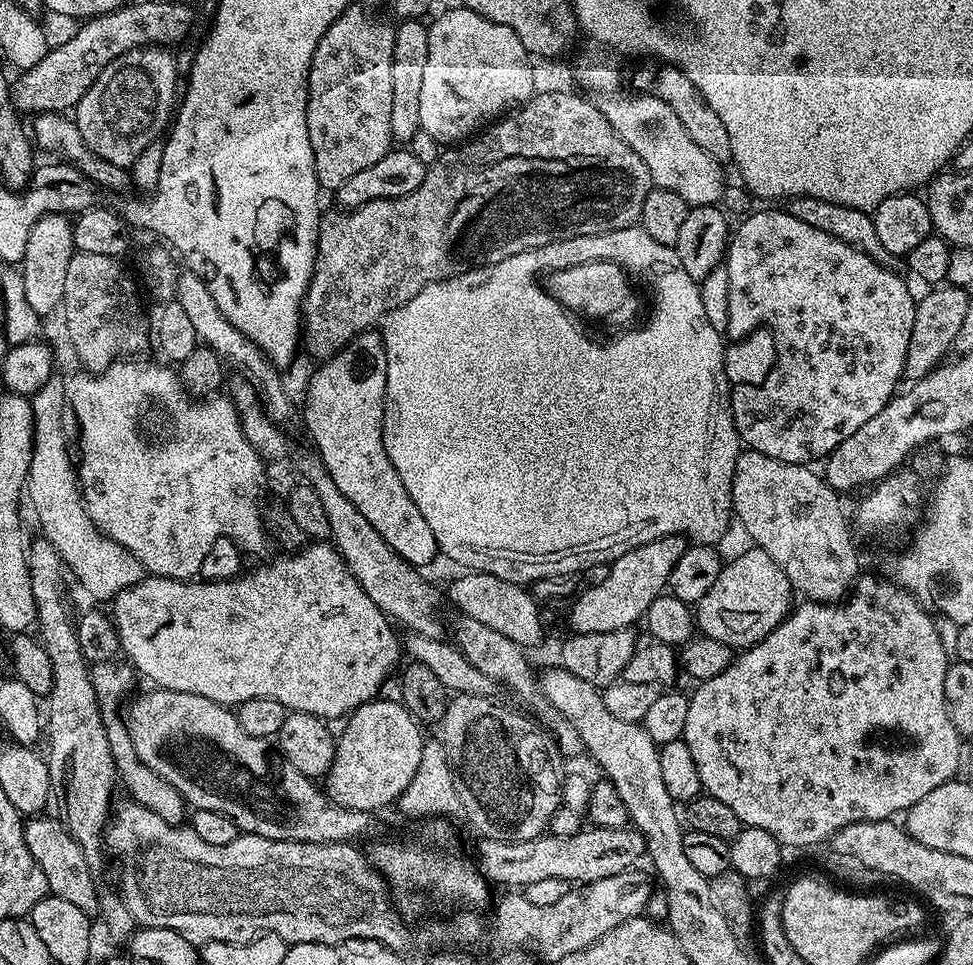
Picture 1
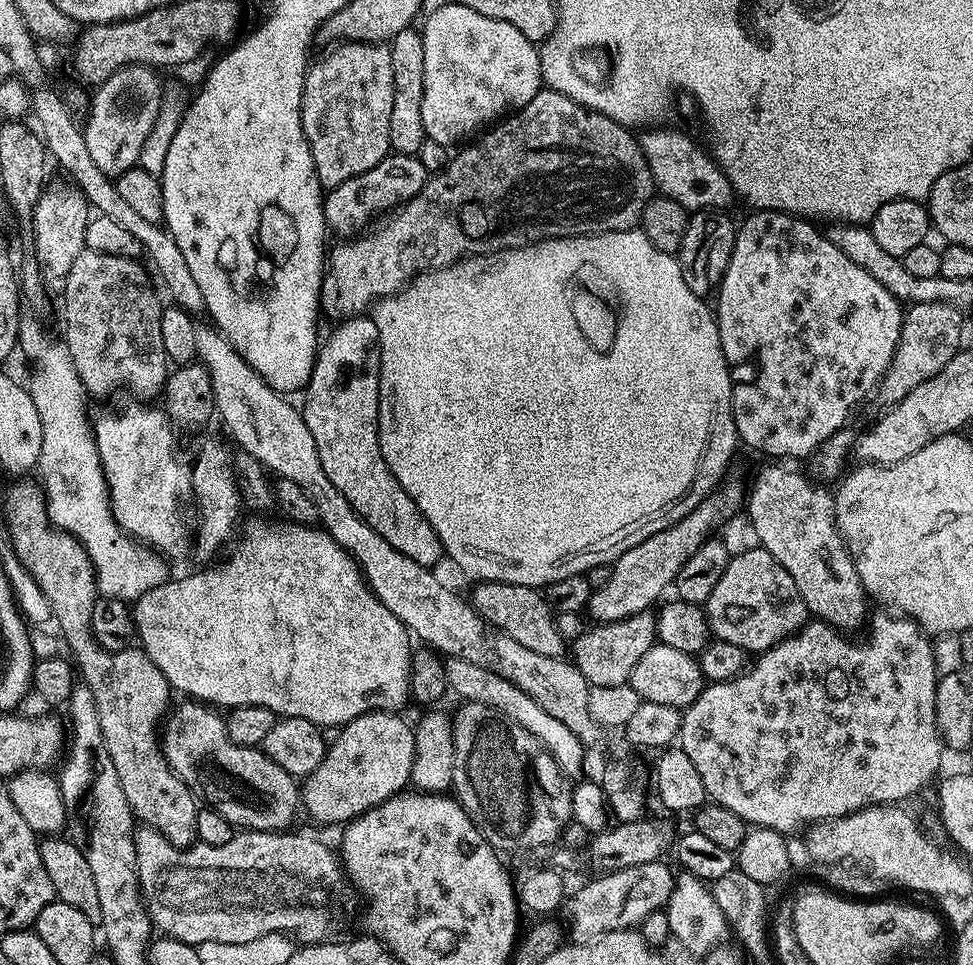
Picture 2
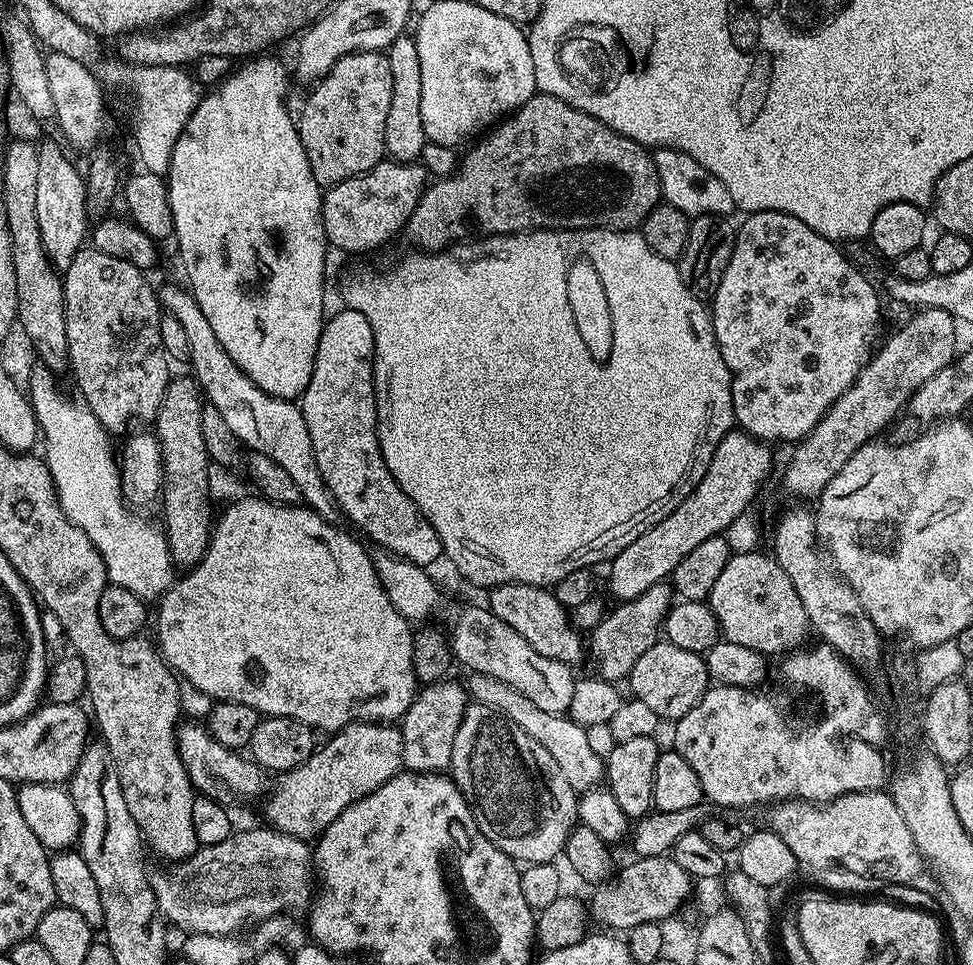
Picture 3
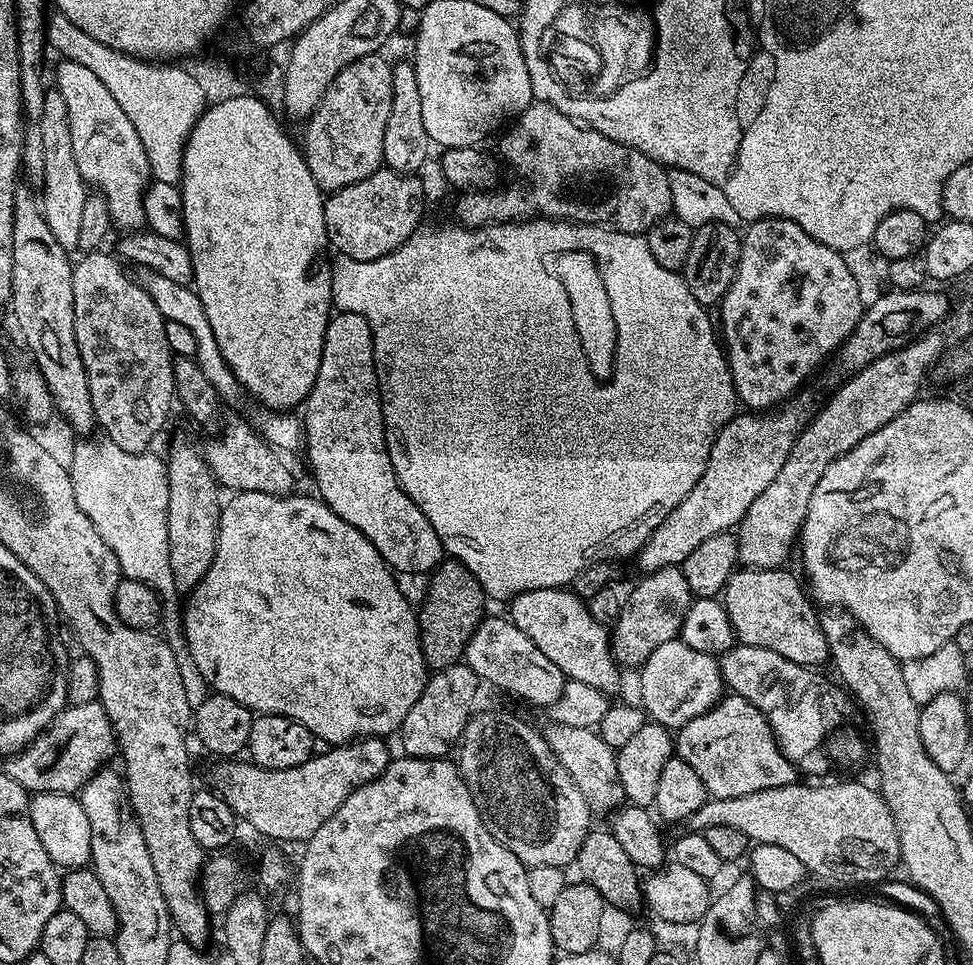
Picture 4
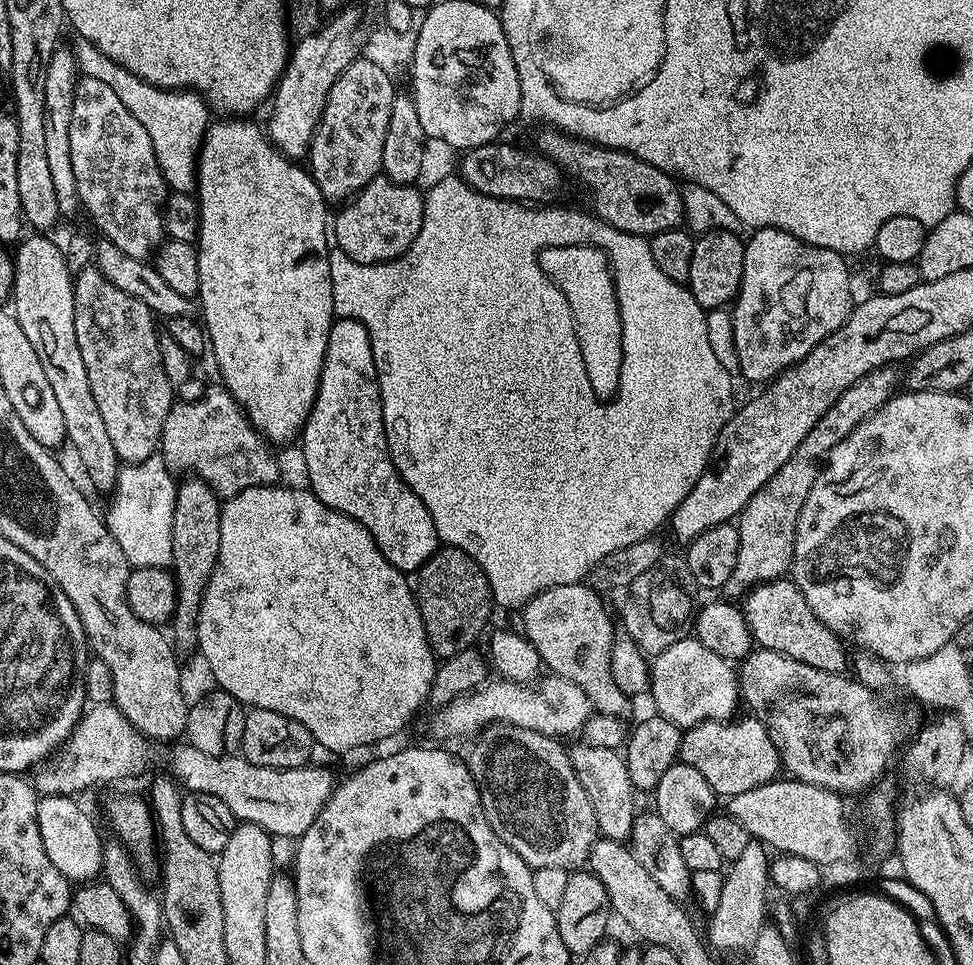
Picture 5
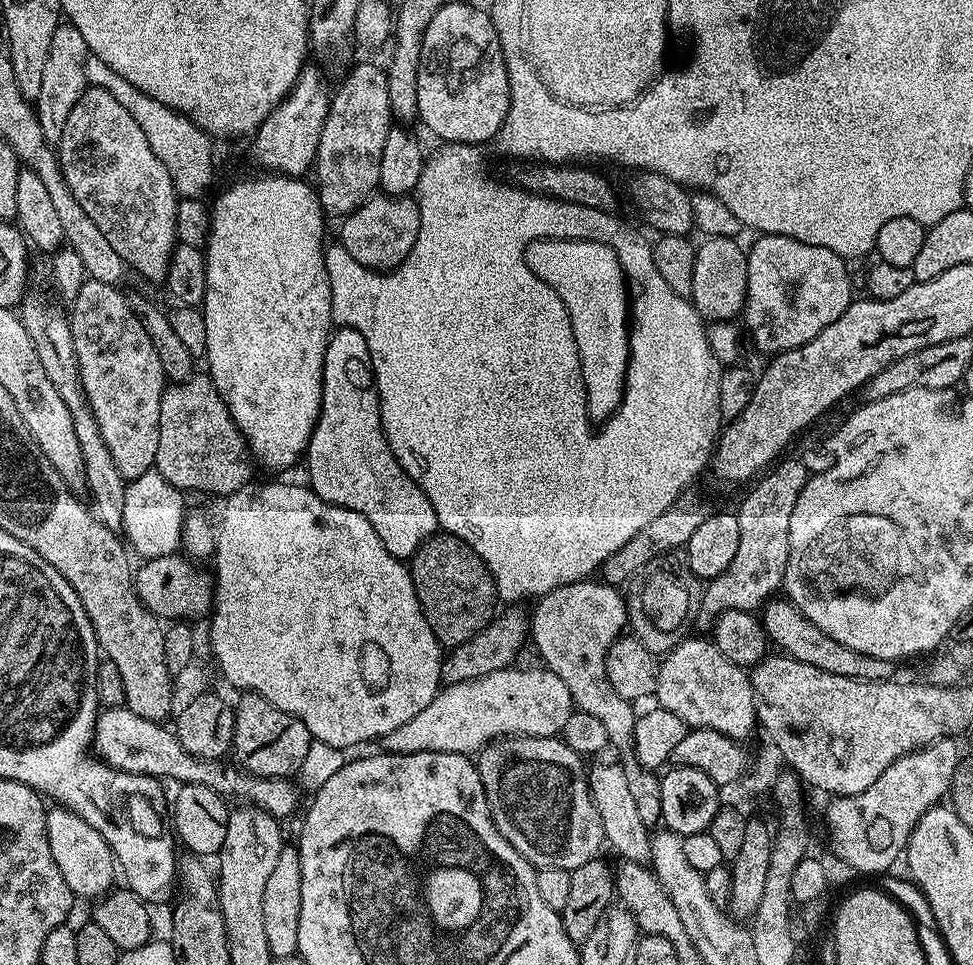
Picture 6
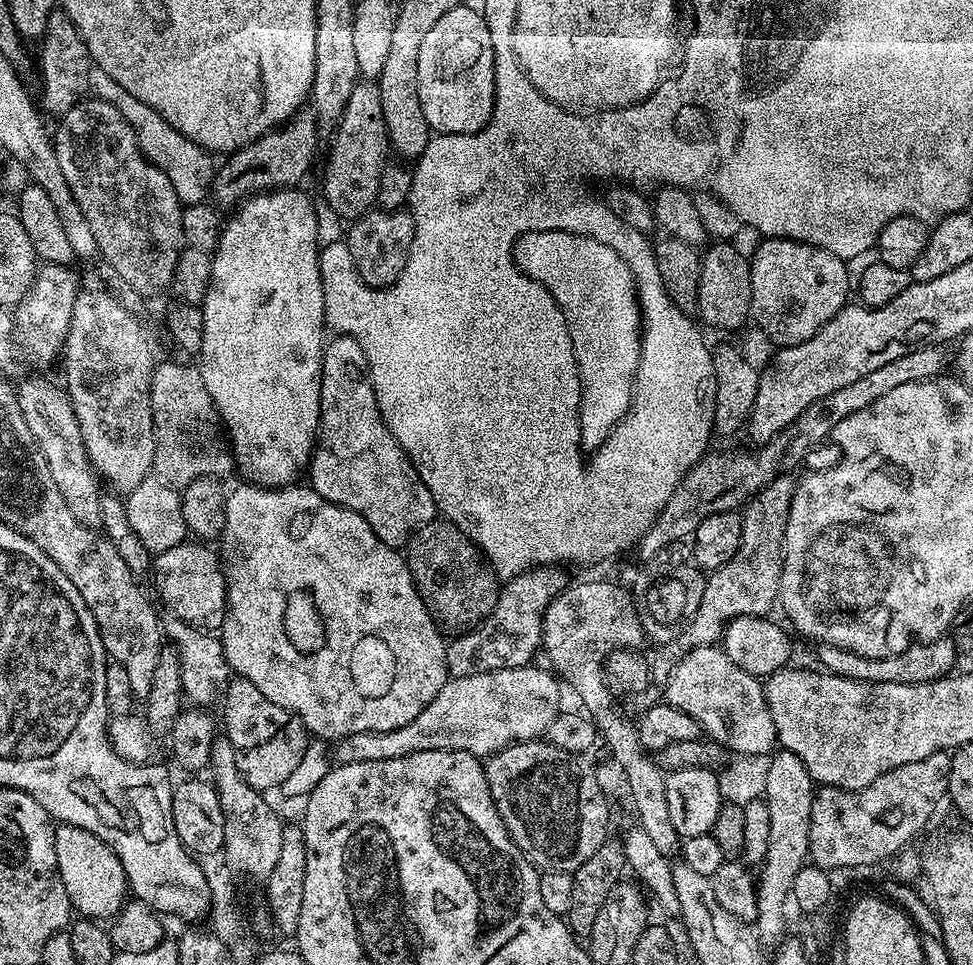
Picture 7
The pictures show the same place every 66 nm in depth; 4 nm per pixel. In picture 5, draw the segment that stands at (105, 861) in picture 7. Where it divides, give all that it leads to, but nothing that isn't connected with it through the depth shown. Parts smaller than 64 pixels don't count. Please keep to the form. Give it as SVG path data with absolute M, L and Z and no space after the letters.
M40 796L36 802L38 834L42 834L42 846L46 846L50 862L58 866L69 882L92 882L101 875L104 866L105 841L100 840L95 822L76 803L71 796Z

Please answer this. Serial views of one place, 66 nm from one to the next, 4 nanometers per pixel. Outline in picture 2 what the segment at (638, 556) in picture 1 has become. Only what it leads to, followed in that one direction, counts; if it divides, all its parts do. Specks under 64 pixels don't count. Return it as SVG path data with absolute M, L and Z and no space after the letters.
M725 479L712 489L707 496L697 499L696 505L684 517L673 519L662 530L650 534L642 542L630 546L622 555L617 556L611 565L612 573L593 591L586 605L586 612L593 616L596 624L609 624L639 612L649 611L661 599L664 587L676 579L678 570L720 528L724 520L741 511L746 500L746 488L736 480Z

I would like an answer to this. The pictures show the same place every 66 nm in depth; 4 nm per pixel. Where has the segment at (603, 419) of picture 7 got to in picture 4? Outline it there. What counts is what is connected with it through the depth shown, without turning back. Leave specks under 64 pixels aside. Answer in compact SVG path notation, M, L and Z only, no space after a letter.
M562 252L555 257L554 274L562 282L566 290L566 298L570 298L570 310L574 314L574 326L578 330L578 342L582 342L582 354L586 354L586 362L590 370L602 382L607 381L616 365L616 323L610 310L610 294L606 286L602 286L602 274L596 265L596 259L585 252Z

